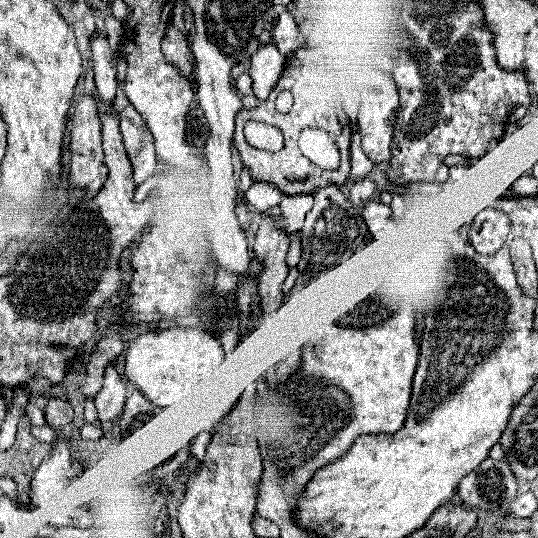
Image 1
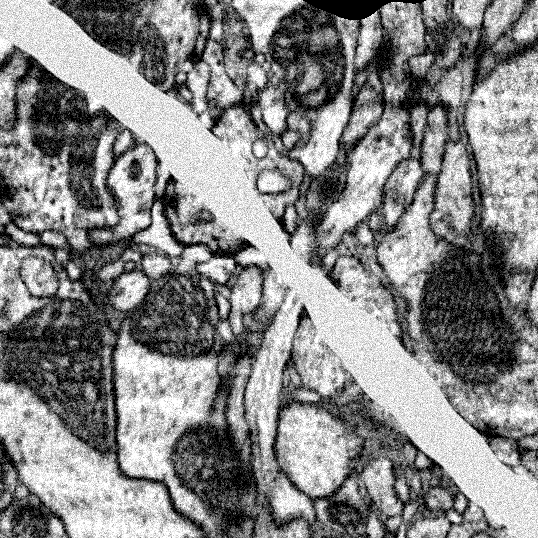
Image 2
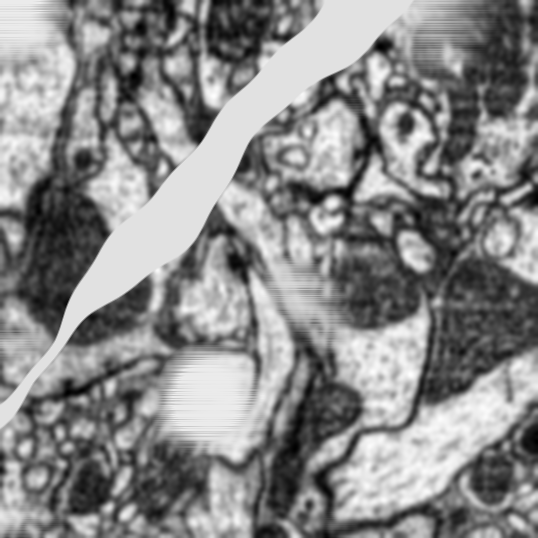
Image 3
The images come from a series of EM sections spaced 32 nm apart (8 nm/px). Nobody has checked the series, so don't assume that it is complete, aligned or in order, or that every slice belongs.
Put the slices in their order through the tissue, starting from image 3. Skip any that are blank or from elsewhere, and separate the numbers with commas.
3, 2, 1

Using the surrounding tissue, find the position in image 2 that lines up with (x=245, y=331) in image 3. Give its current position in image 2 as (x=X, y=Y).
(x=294, y=377)

